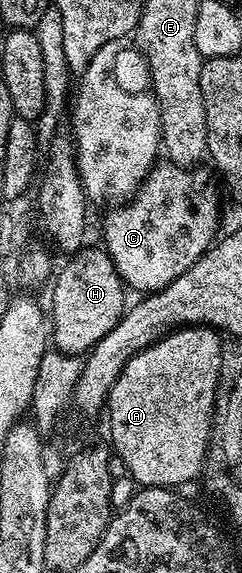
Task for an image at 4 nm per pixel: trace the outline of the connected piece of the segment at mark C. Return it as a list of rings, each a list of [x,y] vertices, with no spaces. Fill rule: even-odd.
[[[173,162],[157,163],[140,184],[136,195],[121,203],[104,220],[103,247],[113,260],[117,273],[129,289],[151,294],[181,276],[198,258],[213,247],[220,228],[220,192],[208,172],[196,172]]]

